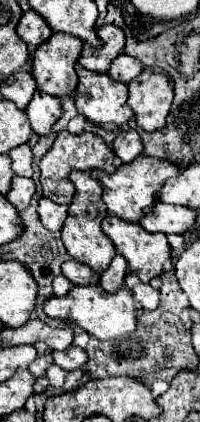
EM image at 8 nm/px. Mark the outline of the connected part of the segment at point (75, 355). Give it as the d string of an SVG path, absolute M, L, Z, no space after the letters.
M69 346L67 350L61 352L53 352L53 362L57 366L61 366L63 370L77 370L87 362L87 354L83 348L77 346Z

